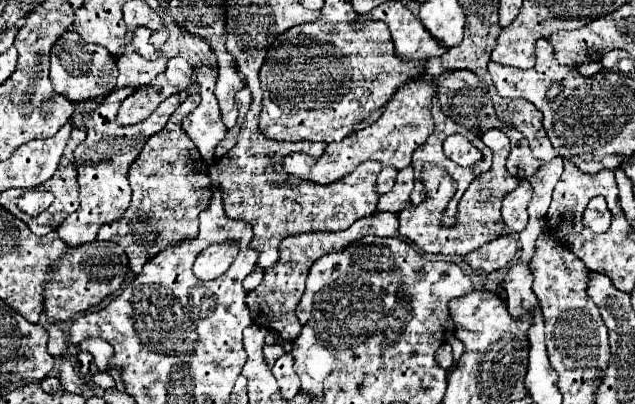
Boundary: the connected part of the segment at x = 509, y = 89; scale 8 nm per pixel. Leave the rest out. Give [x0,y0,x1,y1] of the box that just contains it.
[489,38,587,150]

